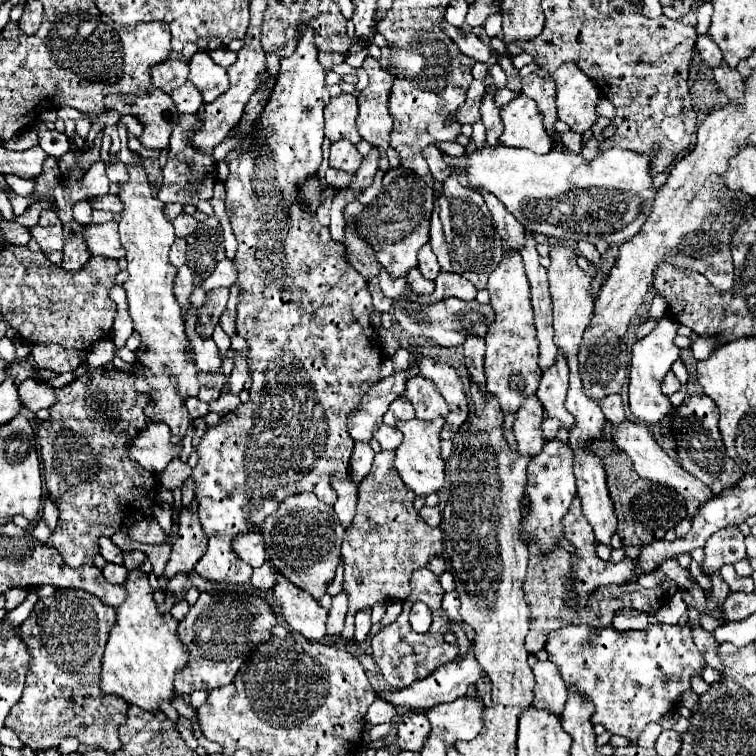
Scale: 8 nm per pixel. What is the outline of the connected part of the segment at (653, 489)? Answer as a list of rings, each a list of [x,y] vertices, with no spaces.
[[[615,450],[609,456],[603,458],[605,470],[607,470],[607,488],[611,494],[611,500],[615,504],[615,514],[619,520],[617,534],[623,540],[625,546],[635,546],[635,544],[651,544],[657,538],[663,538],[667,530],[675,526],[677,520],[687,518],[685,506],[681,496],[677,496],[671,488],[651,484],[643,478],[637,476],[633,462],[625,452]]]

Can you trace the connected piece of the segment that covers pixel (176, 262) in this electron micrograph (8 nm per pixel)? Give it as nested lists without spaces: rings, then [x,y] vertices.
[[[177,238],[177,240],[173,242],[171,254],[169,254],[171,264],[179,268],[179,266],[185,262],[185,252],[187,252],[187,240],[185,240],[185,238]]]

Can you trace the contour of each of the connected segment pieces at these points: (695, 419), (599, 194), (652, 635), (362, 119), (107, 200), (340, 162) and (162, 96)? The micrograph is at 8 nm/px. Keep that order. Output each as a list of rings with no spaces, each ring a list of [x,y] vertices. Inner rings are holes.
[[[689,394],[685,402],[675,408],[671,418],[671,434],[677,446],[679,466],[697,480],[701,480],[705,486],[709,486],[715,494],[731,488],[733,484],[737,484],[737,480],[745,476],[737,468],[737,464],[727,456],[717,422],[719,422],[719,408],[705,394]]]
[[[485,144],[483,152],[473,152],[469,158],[445,158],[455,170],[469,172],[469,186],[473,190],[485,188],[495,194],[505,208],[531,232],[541,232],[551,238],[569,240],[569,242],[591,242],[605,240],[609,244],[623,244],[641,232],[641,224],[645,224],[645,216],[649,216],[649,208],[653,206],[657,190],[653,188],[651,174],[651,158],[645,154],[637,154],[633,150],[607,148],[597,154],[595,160],[583,158],[583,154],[573,154],[565,150],[551,150],[547,154],[535,154],[525,148],[509,148],[497,146],[491,148]]]
[[[659,624],[649,626],[647,630],[615,630],[615,628],[591,628],[591,626],[565,626],[549,634],[545,642],[545,650],[549,660],[559,666],[559,674],[565,680],[567,688],[575,690],[583,698],[591,700],[595,712],[591,716],[591,724],[603,724],[611,734],[627,736],[637,740],[643,728],[649,722],[659,722],[665,714],[673,712],[681,700],[681,694],[691,690],[691,678],[701,676],[705,668],[705,660],[697,650],[691,628],[687,624]]]
[[[366,57],[362,67],[369,76],[369,83],[358,96],[357,129],[363,140],[381,150],[379,168],[387,172],[389,160],[385,152],[389,148],[389,134],[393,128],[393,116],[389,112],[389,90],[393,88],[395,76],[381,68],[378,60],[372,57]]]
[[[103,194],[103,196],[93,196],[87,200],[93,210],[111,210],[121,214],[121,200],[113,194]]]
[[[339,140],[339,142],[331,144],[331,156],[329,156],[331,168],[339,168],[339,170],[353,174],[359,168],[361,160],[363,160],[363,156],[349,140]]]
[[[151,86],[143,96],[131,94],[109,94],[105,98],[105,106],[109,110],[117,110],[119,114],[135,114],[145,130],[139,142],[145,148],[165,150],[169,148],[169,136],[177,126],[179,114],[169,94],[161,92],[161,88]]]

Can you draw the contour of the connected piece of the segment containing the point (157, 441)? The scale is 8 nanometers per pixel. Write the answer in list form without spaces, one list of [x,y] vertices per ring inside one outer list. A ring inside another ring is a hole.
[[[149,424],[131,442],[129,458],[139,462],[149,472],[161,474],[171,460],[179,458],[181,450],[183,450],[183,442],[177,444],[177,448],[173,448],[171,432],[167,424]]]

